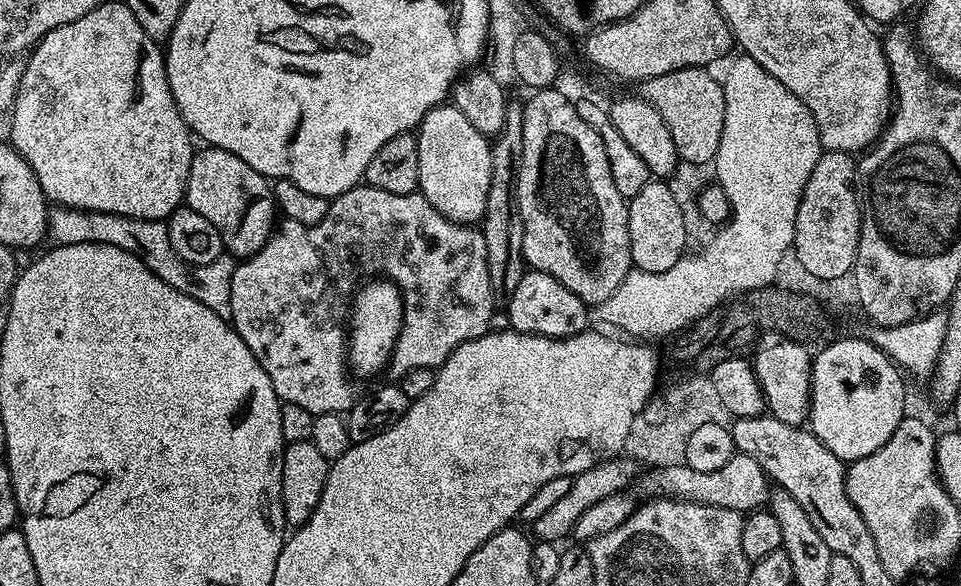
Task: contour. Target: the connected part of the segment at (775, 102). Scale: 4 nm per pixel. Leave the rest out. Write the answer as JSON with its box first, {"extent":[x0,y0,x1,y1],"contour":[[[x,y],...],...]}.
{"extent":[590,54,822,342],"contour":[[[743,54],[737,57],[729,66],[728,73],[722,76],[726,118],[722,126],[722,142],[718,142],[714,161],[715,183],[719,184],[728,199],[730,215],[726,223],[717,231],[715,243],[711,243],[703,255],[693,259],[682,258],[680,264],[674,264],[672,272],[643,272],[637,268],[628,272],[626,278],[622,278],[622,286],[618,286],[618,290],[614,290],[606,302],[591,309],[590,320],[593,325],[609,324],[617,328],[612,329],[617,333],[640,342],[659,341],[664,332],[680,327],[692,317],[708,311],[708,308],[719,309],[725,302],[743,296],[745,292],[769,287],[775,281],[772,279],[784,255],[787,252],[789,255],[800,199],[822,155],[818,126],[808,107],[790,90],[786,90],[786,86],[782,86],[774,74],[758,66],[754,58]]]}

